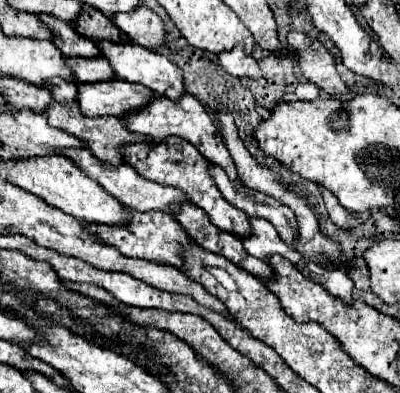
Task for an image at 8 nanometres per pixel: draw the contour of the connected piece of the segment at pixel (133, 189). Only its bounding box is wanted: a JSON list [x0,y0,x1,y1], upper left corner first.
[65,149,187,213]

